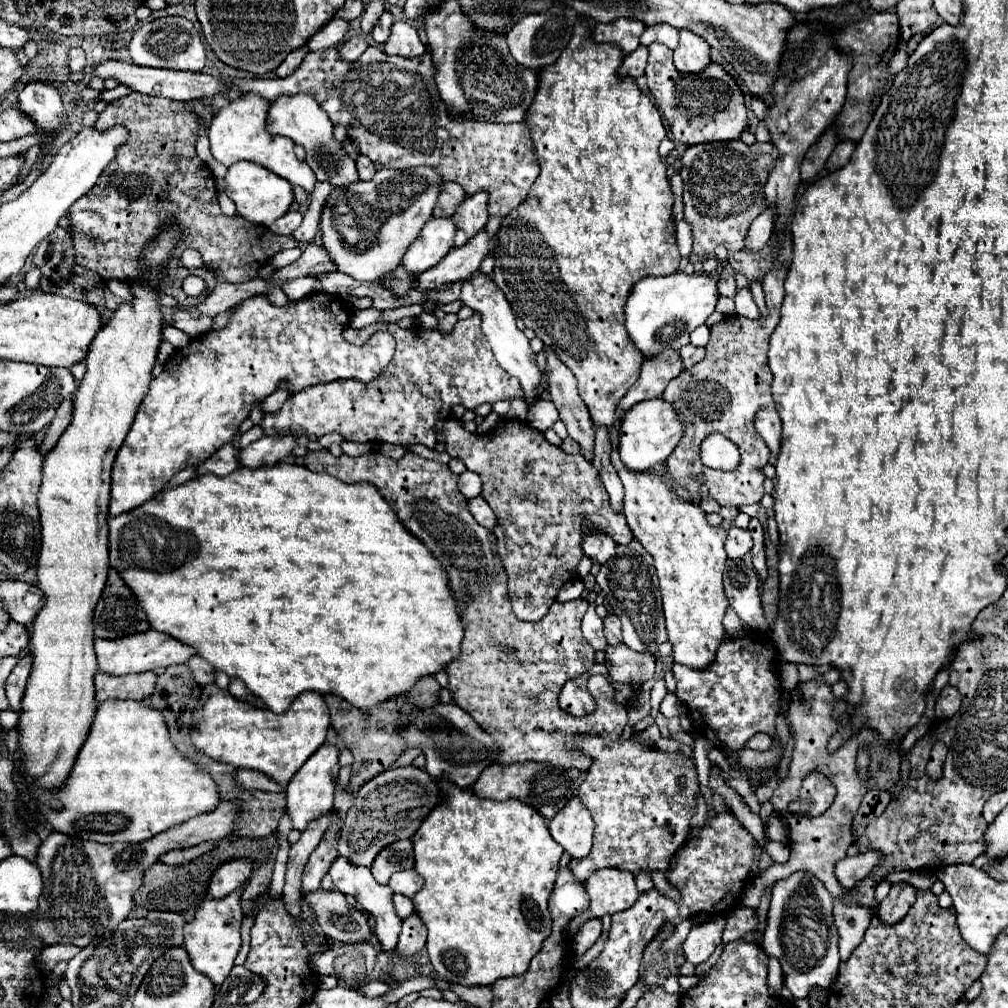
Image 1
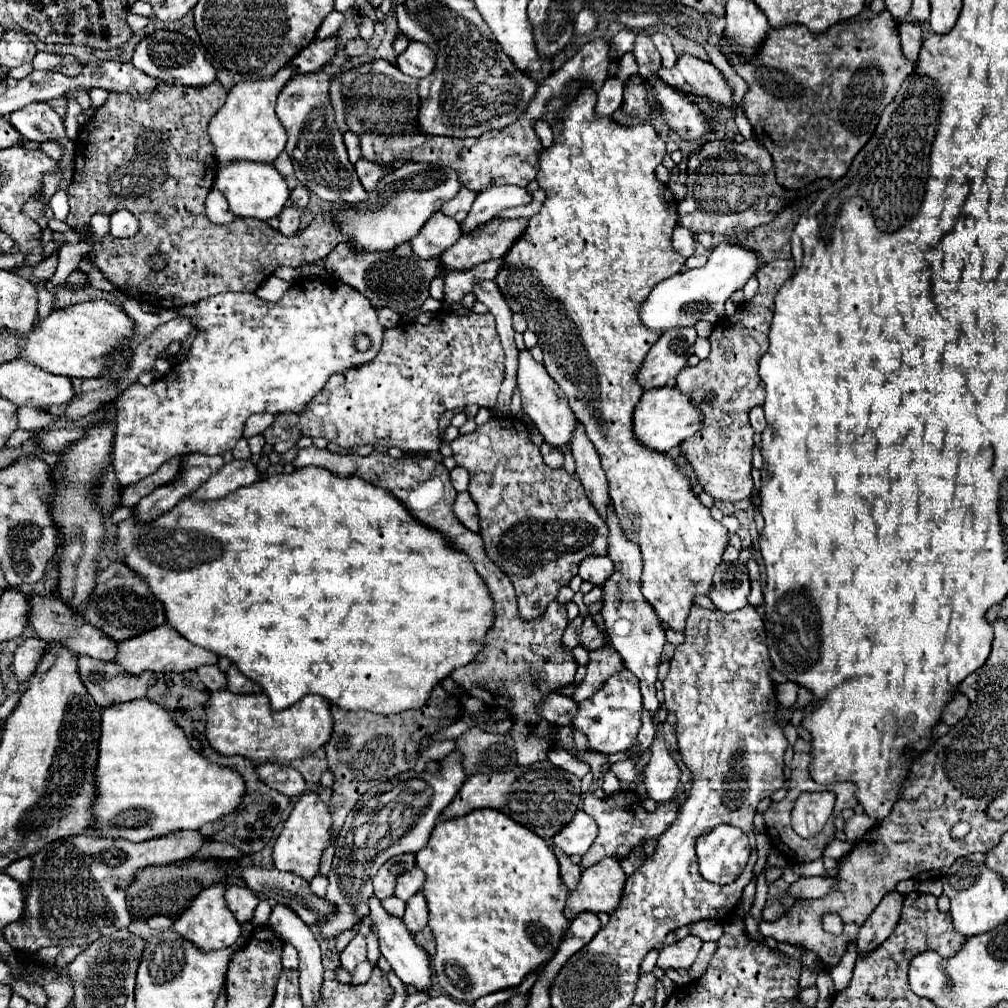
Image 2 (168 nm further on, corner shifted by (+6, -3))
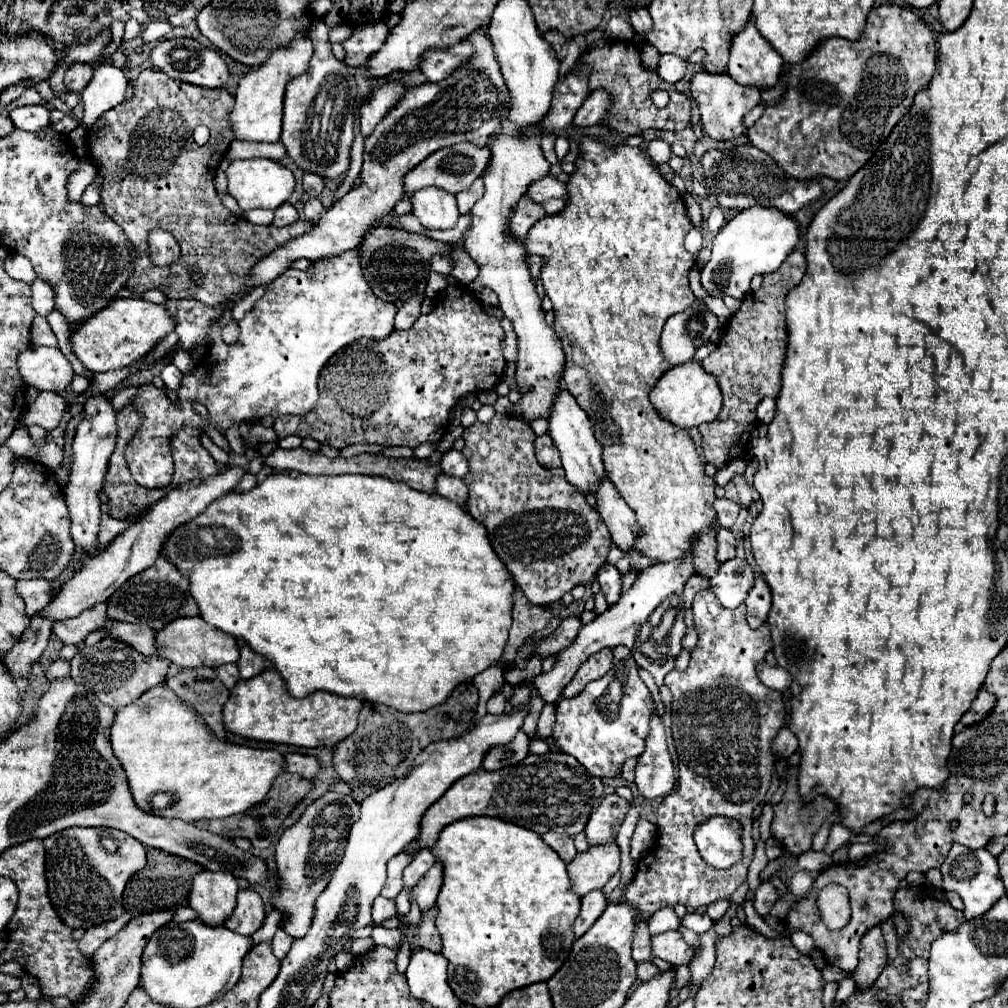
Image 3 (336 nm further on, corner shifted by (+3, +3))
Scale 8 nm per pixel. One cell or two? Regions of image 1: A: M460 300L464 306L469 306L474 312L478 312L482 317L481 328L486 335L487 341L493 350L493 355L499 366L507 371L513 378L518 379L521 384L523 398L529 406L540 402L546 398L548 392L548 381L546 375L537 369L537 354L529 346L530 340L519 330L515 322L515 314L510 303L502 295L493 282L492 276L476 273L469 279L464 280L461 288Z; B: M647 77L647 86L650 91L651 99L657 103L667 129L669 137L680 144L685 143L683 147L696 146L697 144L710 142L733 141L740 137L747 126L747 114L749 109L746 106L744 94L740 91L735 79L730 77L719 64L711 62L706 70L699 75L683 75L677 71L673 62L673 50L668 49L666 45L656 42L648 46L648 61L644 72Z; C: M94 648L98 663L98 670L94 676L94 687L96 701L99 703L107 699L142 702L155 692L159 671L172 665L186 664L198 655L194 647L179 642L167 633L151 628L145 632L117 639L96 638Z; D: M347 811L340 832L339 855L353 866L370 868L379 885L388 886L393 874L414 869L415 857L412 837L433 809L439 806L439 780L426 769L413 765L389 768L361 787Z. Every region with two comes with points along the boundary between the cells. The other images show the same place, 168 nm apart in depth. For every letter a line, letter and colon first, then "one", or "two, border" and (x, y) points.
A: one
B: one
C: two, border (98, 670), (104, 670), (111, 674), (135, 673), (144, 670), (152, 670), (157, 673)
D: two, border (411, 840), (400, 839), (392, 845), (385, 846), (376, 855), (370, 867)

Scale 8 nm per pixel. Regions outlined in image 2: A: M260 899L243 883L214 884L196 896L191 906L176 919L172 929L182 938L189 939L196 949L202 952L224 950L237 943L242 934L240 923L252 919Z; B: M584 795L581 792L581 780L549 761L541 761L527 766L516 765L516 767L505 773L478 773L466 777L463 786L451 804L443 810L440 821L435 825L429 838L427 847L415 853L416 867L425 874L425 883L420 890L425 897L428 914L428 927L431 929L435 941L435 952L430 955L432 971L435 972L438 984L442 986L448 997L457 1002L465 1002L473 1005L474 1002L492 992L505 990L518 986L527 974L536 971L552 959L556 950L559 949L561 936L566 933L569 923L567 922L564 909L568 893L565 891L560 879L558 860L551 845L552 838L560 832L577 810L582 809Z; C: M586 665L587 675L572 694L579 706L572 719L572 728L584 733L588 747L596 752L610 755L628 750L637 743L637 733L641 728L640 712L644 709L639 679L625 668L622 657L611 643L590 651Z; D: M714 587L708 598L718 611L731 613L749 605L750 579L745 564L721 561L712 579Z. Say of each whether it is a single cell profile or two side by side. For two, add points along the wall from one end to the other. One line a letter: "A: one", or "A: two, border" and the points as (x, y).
A: two, border (226, 883), (223, 887), (222, 897), (239, 923)
B: two, border (440, 820), (463, 815), (477, 807), (496, 808), (502, 810), (509, 817), (550, 842)
C: two, border (625, 668), (614, 673), (602, 686), (578, 703)
D: one

